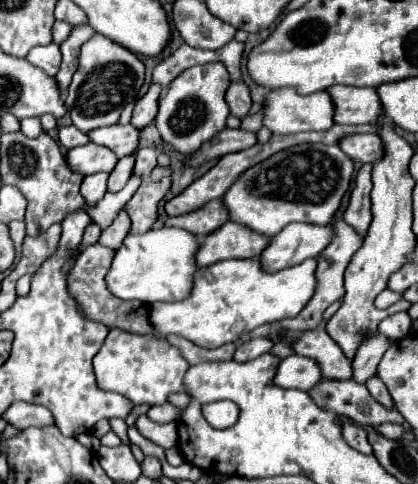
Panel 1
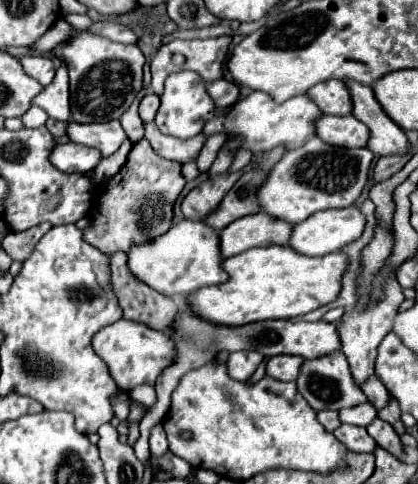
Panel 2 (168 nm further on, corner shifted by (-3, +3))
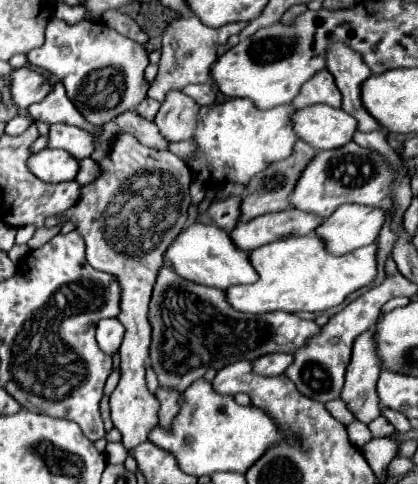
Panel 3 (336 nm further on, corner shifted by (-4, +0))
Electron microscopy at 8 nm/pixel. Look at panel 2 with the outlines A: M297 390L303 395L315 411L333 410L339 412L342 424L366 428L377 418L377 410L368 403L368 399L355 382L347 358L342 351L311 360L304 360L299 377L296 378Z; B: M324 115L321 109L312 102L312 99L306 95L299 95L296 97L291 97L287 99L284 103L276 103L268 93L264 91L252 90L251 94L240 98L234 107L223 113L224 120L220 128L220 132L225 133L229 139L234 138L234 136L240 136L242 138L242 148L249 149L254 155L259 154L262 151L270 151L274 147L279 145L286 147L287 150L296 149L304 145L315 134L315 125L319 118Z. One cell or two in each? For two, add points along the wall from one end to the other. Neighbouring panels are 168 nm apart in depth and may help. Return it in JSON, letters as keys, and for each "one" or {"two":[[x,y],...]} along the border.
{"A":{"two":[[367,402],[341,408],[338,411]]},"B":"one"}

